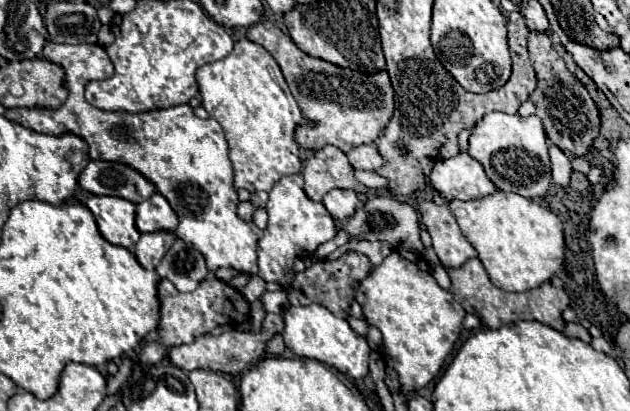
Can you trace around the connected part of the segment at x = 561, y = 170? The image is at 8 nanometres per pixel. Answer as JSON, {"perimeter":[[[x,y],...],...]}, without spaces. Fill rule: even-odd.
{"perimeter":[[[549,145],[549,157],[551,157],[551,171],[553,171],[553,183],[567,187],[571,177],[571,161],[569,157],[557,147]]]}

